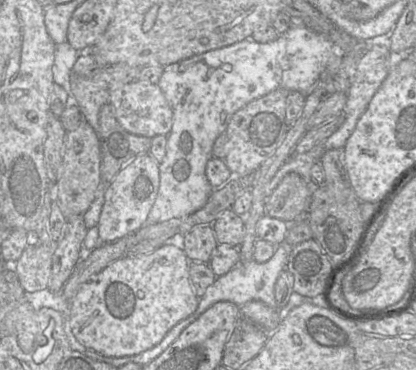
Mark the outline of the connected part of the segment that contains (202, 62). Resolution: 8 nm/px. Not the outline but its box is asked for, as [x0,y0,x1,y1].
[146,21,336,224]

